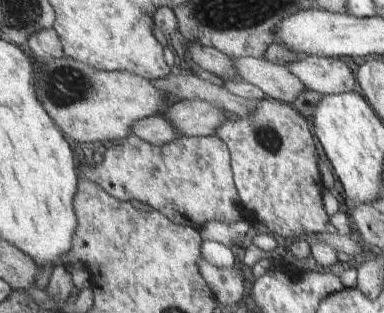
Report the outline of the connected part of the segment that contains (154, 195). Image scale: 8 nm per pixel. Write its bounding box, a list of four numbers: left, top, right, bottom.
[82,133,247,229]

